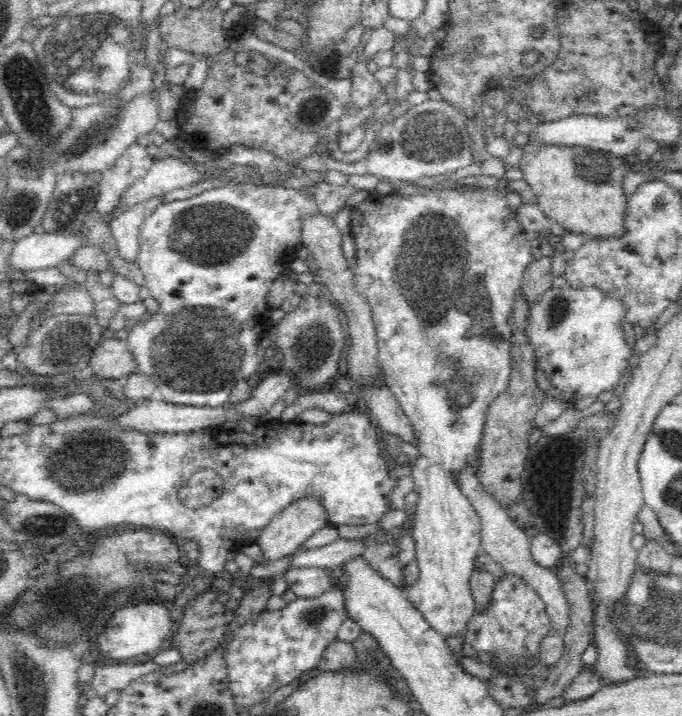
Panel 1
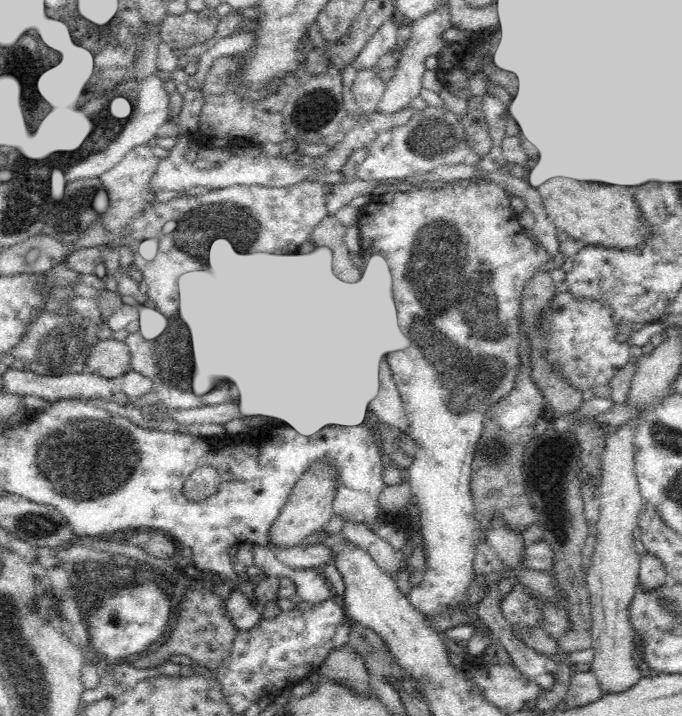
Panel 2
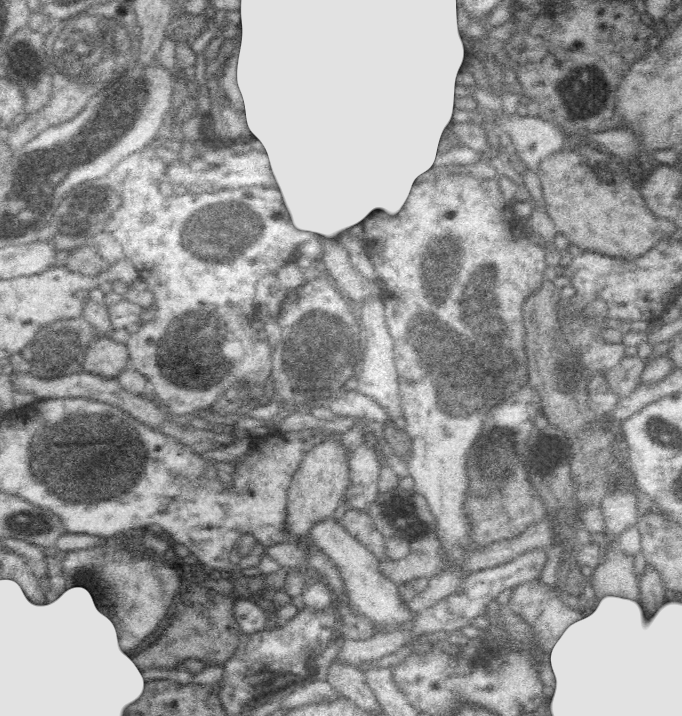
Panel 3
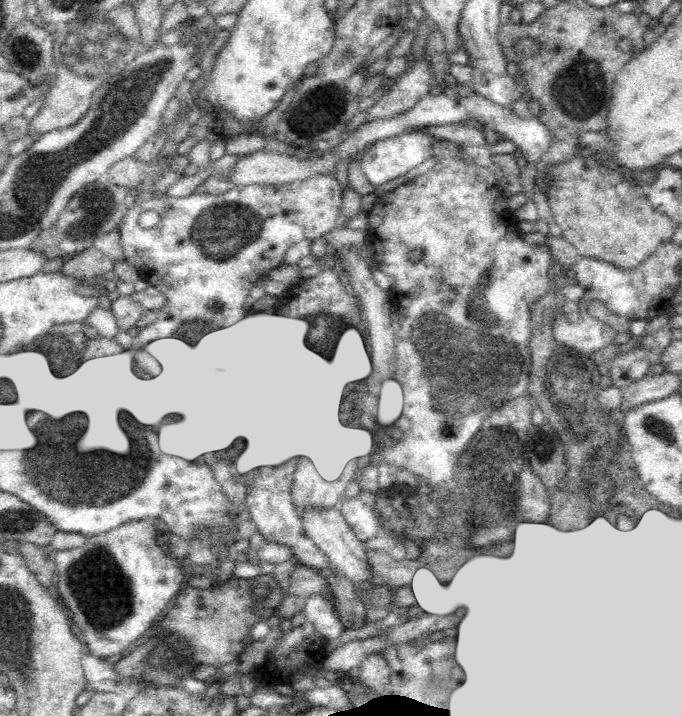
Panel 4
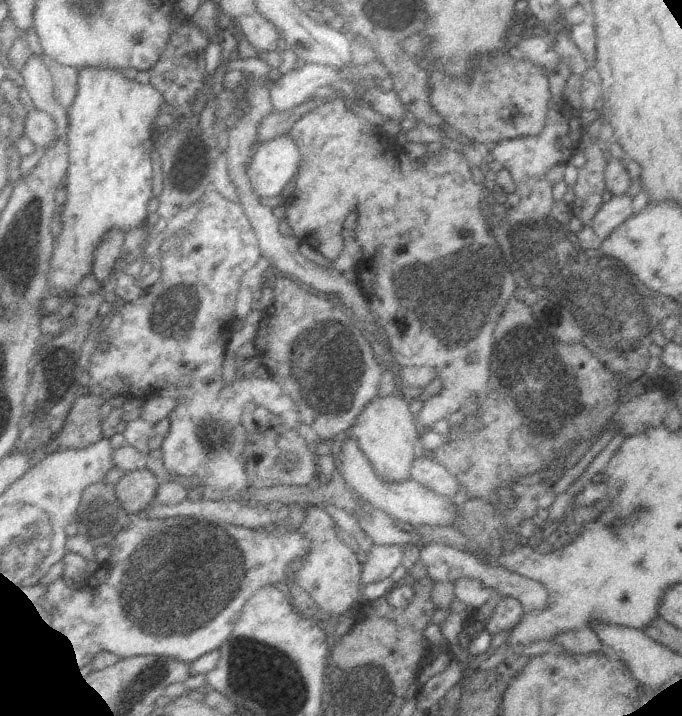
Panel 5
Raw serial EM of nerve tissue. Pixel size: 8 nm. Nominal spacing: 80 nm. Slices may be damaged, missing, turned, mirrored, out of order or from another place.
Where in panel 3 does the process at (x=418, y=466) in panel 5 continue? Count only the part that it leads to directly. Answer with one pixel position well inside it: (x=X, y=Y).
(x=359, y=525)

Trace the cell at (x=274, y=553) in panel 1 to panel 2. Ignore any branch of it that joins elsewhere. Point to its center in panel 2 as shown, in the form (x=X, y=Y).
(x=310, y=508)

